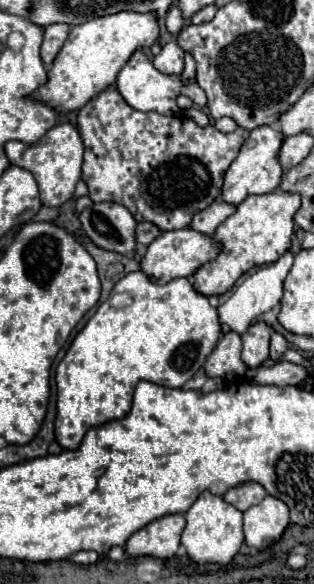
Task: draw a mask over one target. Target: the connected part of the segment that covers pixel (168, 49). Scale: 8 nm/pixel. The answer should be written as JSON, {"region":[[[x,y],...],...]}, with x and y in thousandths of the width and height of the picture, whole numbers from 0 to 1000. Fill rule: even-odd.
{"region":[[[541,70],[516,80],[516,91],[484,101],[484,111],[535,128],[573,128],[586,118],[586,87],[561,70]]]}

